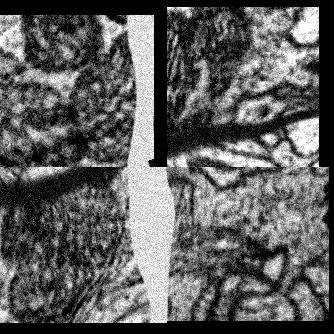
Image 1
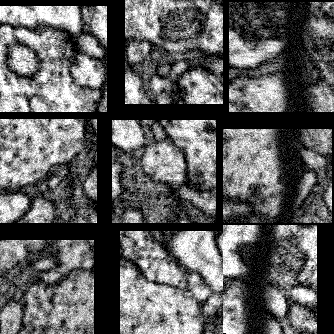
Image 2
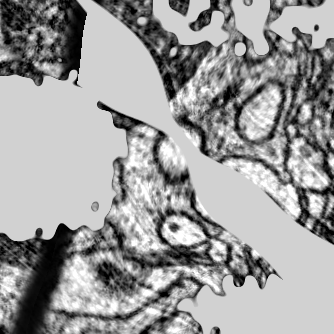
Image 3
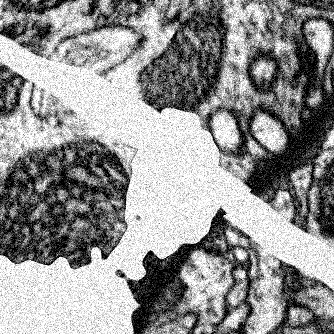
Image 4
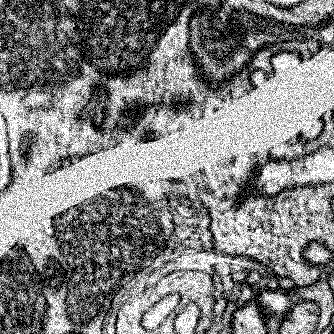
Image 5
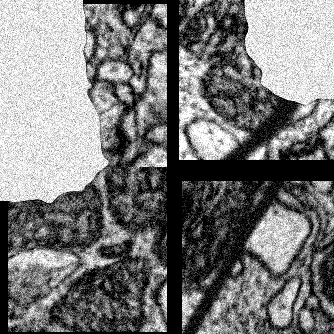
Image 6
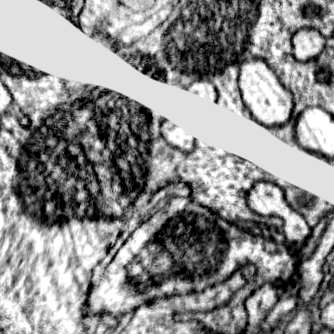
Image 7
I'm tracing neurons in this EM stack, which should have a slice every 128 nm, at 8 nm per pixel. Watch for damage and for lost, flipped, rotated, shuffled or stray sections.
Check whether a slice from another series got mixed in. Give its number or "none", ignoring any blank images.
2

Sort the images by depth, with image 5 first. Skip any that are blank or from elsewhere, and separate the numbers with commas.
5, 1, 6, 3, 7, 4

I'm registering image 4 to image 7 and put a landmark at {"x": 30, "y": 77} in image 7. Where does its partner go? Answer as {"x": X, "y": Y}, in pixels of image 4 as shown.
{"x": 11, "y": 127}

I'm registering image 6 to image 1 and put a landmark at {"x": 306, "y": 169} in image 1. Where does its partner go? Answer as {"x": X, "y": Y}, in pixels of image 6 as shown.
{"x": 265, "y": 323}

